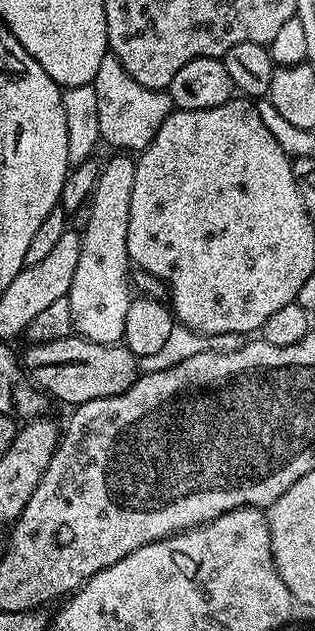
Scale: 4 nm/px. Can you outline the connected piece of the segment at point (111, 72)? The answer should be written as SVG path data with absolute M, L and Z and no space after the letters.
M112 55L105 56L103 63L99 63L99 71L95 71L92 85L98 100L100 140L105 145L117 145L113 147L125 151L146 149L151 139L155 139L159 127L175 109L168 92L148 89L135 83L135 79L123 71L119 59Z

